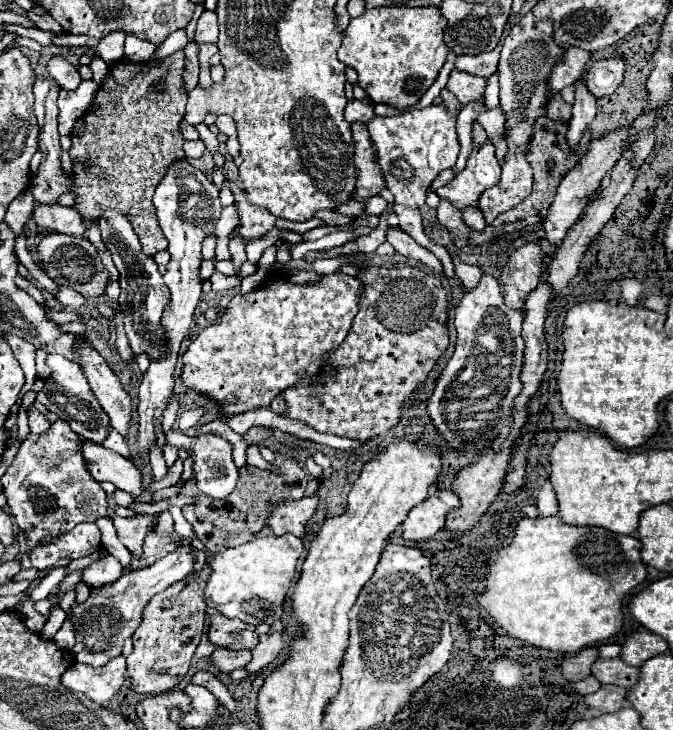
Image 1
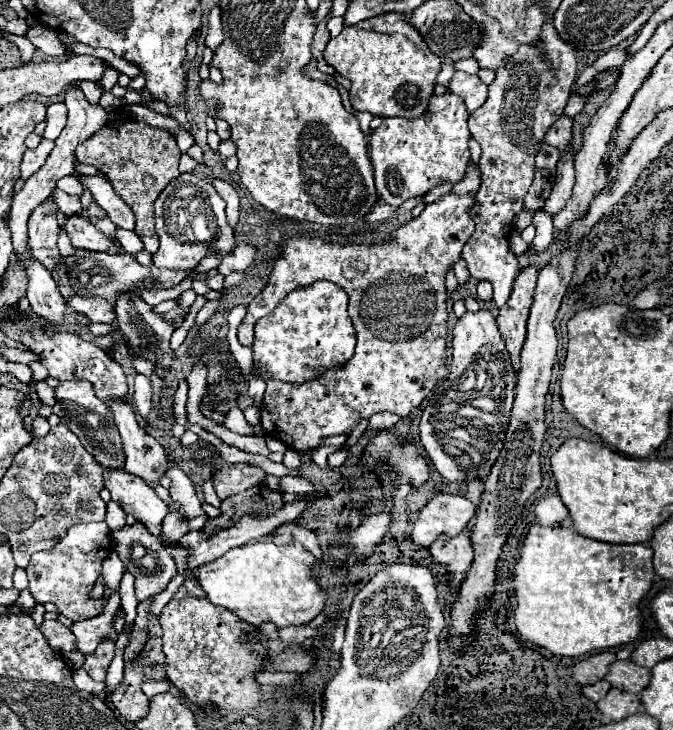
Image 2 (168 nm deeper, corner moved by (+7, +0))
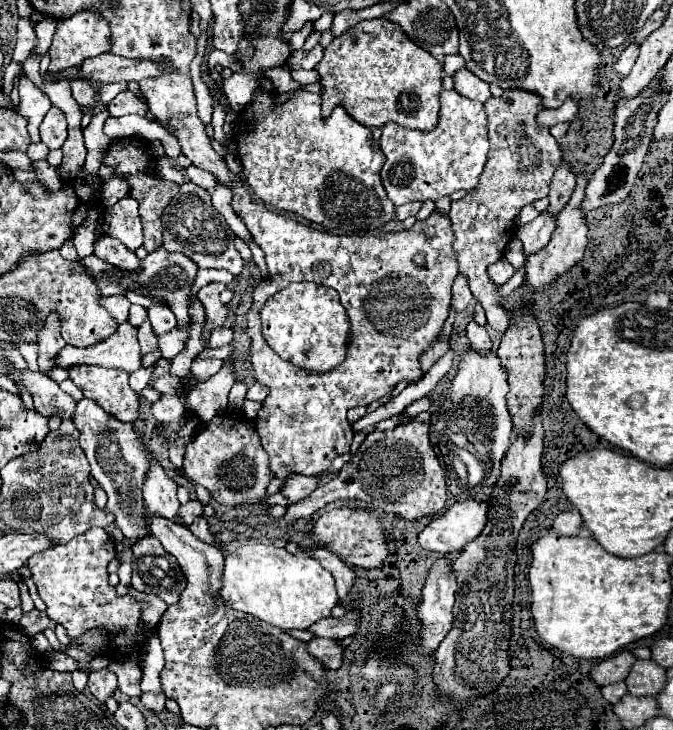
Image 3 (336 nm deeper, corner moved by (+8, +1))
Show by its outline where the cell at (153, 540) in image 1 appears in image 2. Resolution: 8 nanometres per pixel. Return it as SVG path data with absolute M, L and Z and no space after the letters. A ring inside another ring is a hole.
M169 512L163 520L163 536L171 542L177 542L189 530L189 520L179 512Z

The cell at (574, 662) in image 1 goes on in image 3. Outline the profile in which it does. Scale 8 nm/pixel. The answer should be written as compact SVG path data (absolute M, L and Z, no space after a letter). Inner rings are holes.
M630 651L614 653L614 655L602 659L598 665L592 667L590 679L596 685L610 685L610 683L616 683L616 681L624 681L634 661L636 661L636 657Z

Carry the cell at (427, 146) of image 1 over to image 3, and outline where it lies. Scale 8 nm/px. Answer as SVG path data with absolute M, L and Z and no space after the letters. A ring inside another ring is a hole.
M442 91L440 93L440 121L432 131L414 131L406 129L396 123L386 123L382 127L380 137L380 149L386 155L386 163L380 171L382 185L388 193L388 199L398 207L410 201L438 201L444 195L452 195L460 189L474 189L478 185L480 173L486 163L488 155L488 135L486 135L486 111L484 105L478 101L472 101L468 97L462 97L456 91Z

